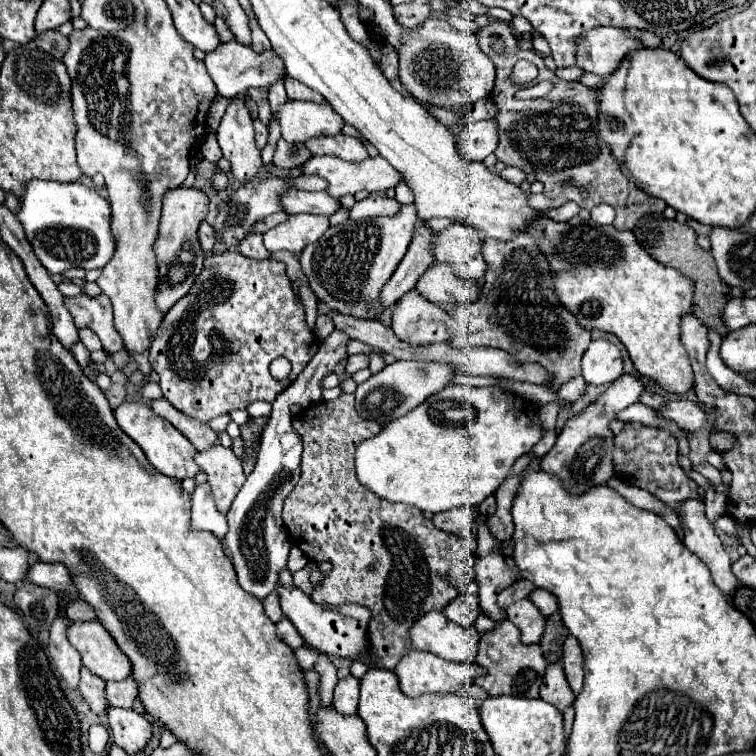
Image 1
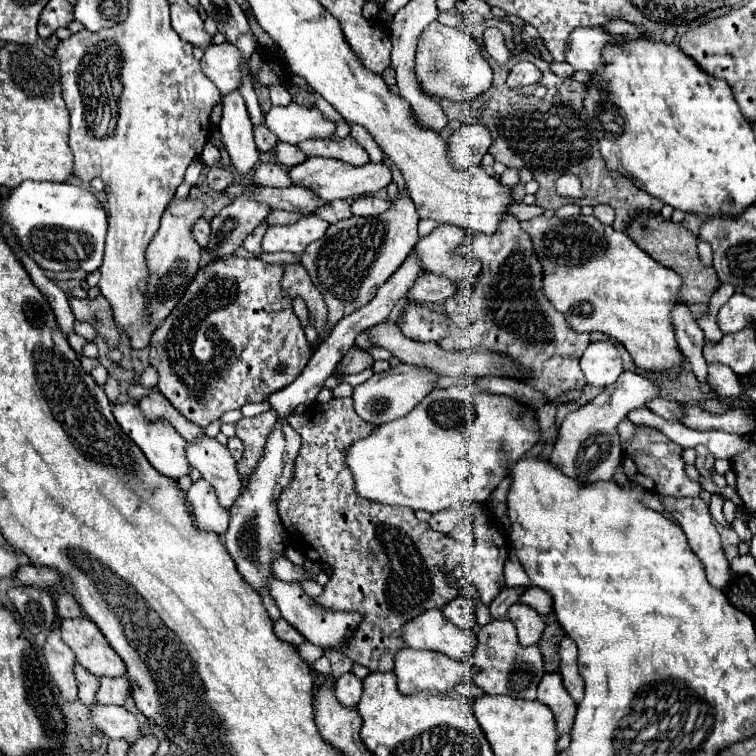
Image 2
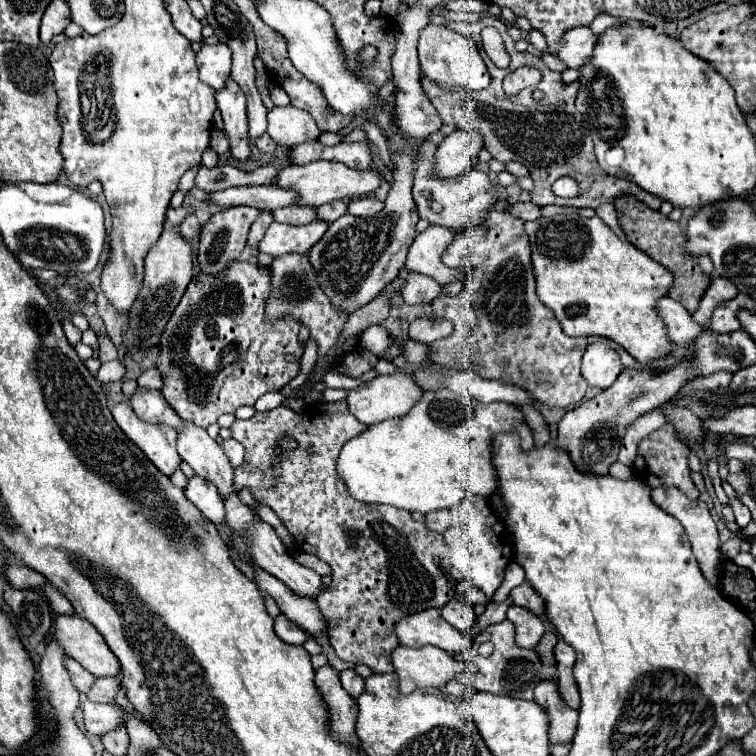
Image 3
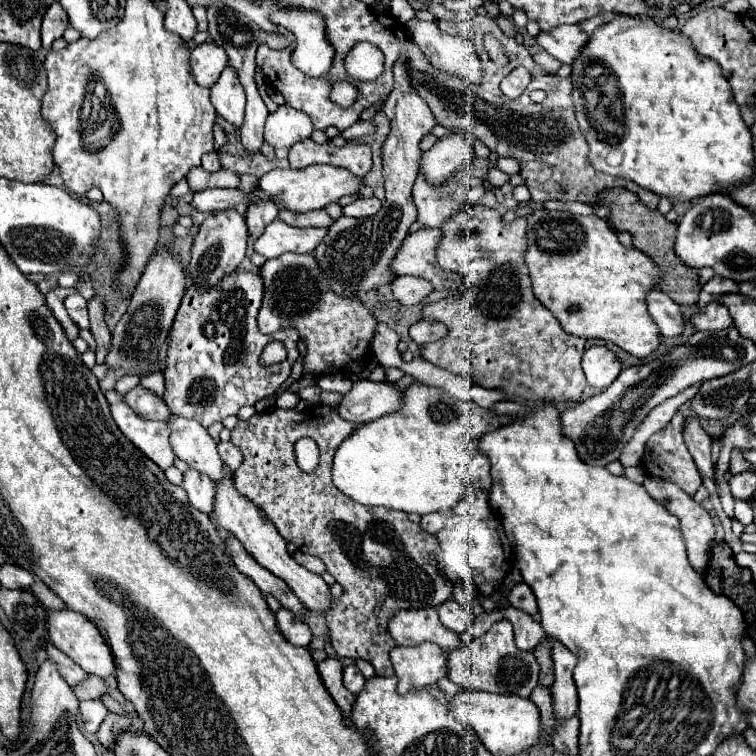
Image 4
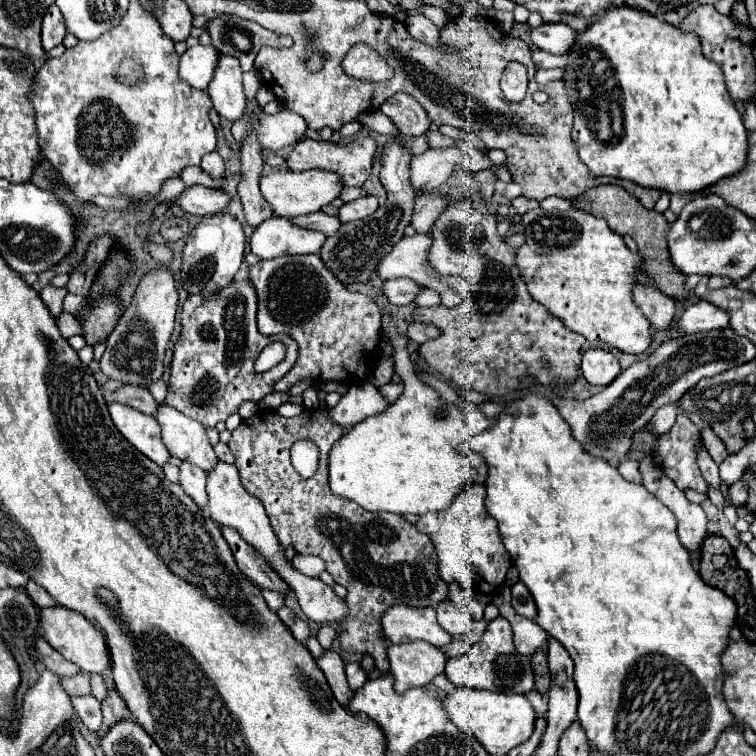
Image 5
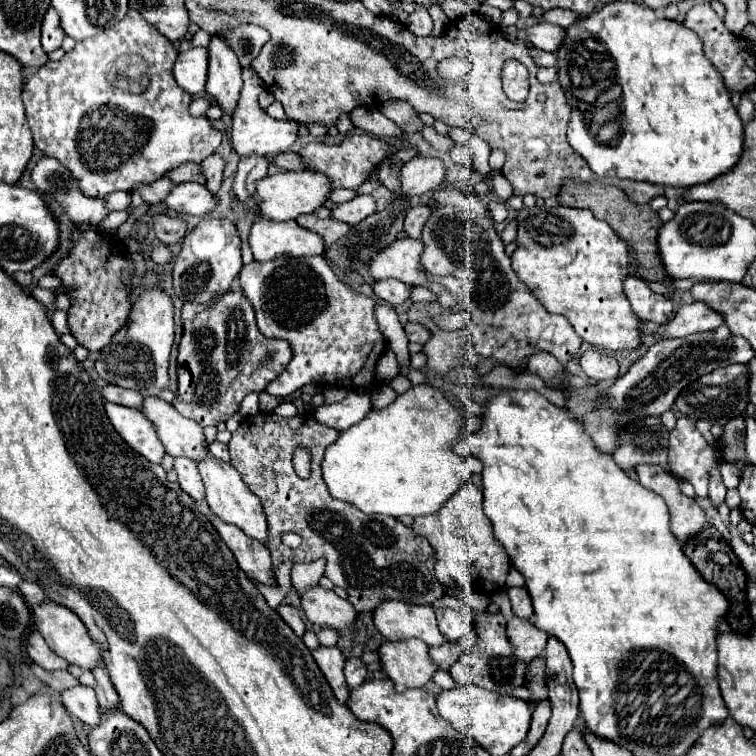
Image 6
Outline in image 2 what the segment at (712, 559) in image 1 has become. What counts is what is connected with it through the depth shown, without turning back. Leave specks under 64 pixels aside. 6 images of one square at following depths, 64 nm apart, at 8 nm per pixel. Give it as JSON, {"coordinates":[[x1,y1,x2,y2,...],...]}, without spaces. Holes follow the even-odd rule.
{"coordinates":[[660,496,662,504,666,506,666,510,680,522,684,534,686,534,686,540,692,548,692,552,704,562,706,566,706,576,710,580,712,586,720,588,720,590,726,590,732,582,732,574,730,574,730,564,724,556,724,550,722,550,722,544,720,544,720,534,716,532,714,524,712,524,712,518,708,514,708,504,702,500,702,498,676,498,676,500,664,500]]}

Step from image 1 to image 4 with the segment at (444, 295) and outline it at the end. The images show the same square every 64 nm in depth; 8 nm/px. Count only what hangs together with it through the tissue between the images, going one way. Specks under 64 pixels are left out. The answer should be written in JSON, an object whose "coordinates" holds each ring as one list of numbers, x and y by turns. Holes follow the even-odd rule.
{"coordinates":[[398,276,392,282,392,292,394,298,404,304,404,306,414,306,420,304,430,292,432,292,432,284,424,278,416,278,416,276]]}

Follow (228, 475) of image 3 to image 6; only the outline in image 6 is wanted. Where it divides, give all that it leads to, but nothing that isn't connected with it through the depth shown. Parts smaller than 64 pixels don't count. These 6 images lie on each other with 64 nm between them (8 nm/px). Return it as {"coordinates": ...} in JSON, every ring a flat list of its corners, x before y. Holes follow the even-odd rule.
{"coordinates":[[156,396,146,398,142,412,156,426,160,442,164,444,170,456,184,456,194,462,206,460,208,444,200,424,196,424,190,418,184,418,172,404]]}

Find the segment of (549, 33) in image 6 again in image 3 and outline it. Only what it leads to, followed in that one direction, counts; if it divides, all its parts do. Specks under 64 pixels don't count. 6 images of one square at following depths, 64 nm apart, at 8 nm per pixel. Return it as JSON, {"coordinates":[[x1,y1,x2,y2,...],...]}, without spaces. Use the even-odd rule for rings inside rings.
{"coordinates":[[586,26,568,30,560,40,560,60,568,68,582,68,592,58,596,40,598,36]]}

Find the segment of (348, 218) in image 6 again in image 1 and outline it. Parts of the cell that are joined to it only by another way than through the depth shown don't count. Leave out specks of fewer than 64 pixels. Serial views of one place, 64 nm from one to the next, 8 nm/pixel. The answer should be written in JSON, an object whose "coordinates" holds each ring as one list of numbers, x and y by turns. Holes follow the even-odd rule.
{"coordinates":[[370,194,368,198,354,204,354,208,350,210,350,218,360,220,360,218,376,218,376,216,396,216,400,208,402,208,400,202,396,202,394,198]]}

